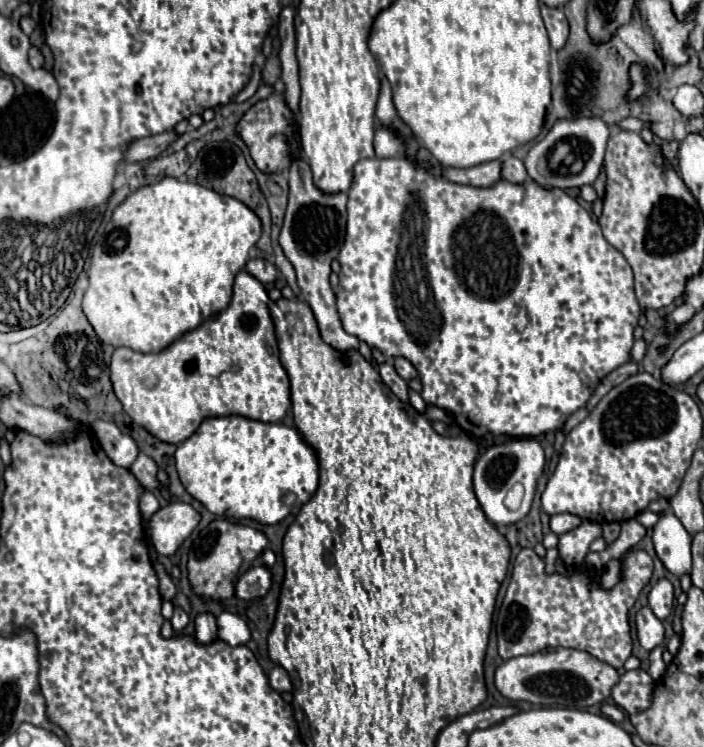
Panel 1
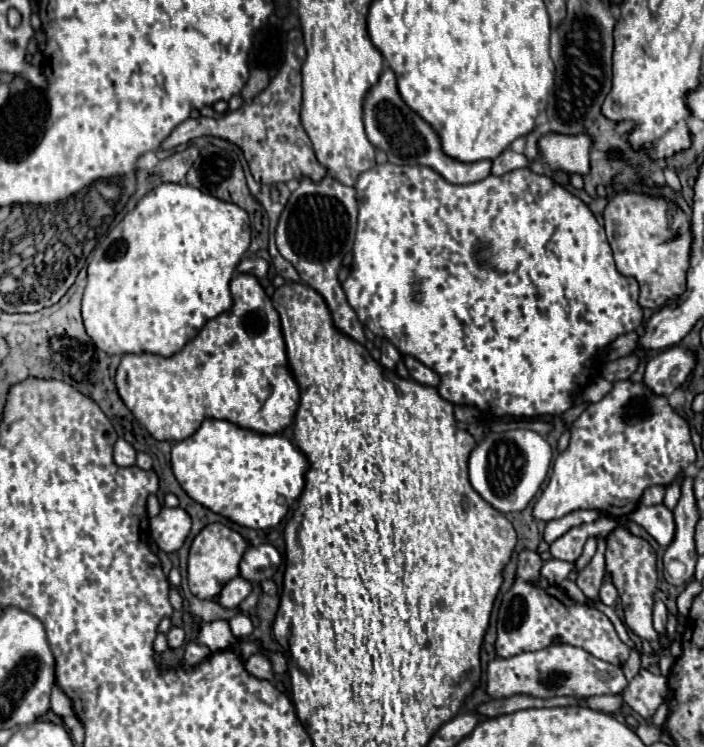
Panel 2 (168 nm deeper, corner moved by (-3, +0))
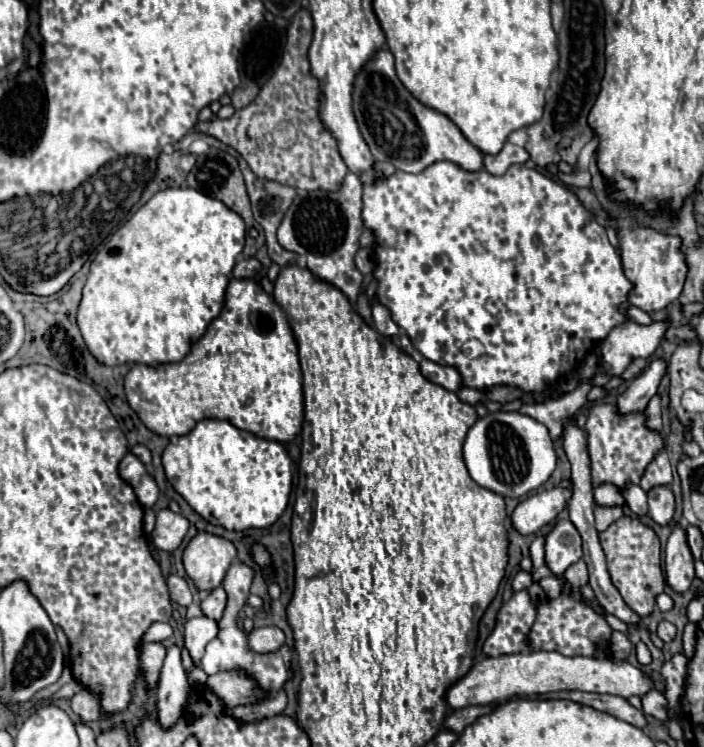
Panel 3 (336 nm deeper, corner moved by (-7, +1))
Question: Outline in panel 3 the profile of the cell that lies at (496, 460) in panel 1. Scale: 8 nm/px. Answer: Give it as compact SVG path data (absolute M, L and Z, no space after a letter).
M488 411L468 429L464 441L464 461L470 477L478 485L502 497L520 499L538 489L552 475L556 467L556 453L548 429L536 419L518 411Z

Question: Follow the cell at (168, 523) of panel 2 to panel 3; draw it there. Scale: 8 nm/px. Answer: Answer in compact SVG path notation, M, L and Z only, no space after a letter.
M162 509L156 513L156 527L152 531L152 543L156 545L156 549L174 551L182 543L186 531L188 531L186 517L172 513L170 509Z

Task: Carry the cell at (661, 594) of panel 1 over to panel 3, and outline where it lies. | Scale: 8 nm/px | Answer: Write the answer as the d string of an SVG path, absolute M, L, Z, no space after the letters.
M662 621L662 623L658 625L658 637L660 637L664 643L670 643L670 641L674 639L674 635L676 635L676 627L674 627L672 623Z

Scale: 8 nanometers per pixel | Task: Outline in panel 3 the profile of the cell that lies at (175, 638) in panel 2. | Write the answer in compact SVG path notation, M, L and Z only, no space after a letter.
M172 645L166 653L166 661L162 667L158 693L156 693L156 711L158 723L162 729L174 727L186 709L192 687L186 681L186 671L180 661L180 649Z

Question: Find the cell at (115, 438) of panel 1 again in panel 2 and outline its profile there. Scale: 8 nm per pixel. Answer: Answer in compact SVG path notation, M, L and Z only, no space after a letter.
M124 438L116 440L116 444L114 444L114 462L118 466L134 466L136 464L136 450L128 440L124 440Z

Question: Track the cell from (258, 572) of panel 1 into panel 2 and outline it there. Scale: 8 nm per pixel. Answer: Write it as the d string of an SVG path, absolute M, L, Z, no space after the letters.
M238 576L238 578L230 580L230 582L222 588L222 592L220 592L220 604L222 604L224 608L234 608L234 606L238 606L250 592L252 592L250 580L242 580L242 576Z

